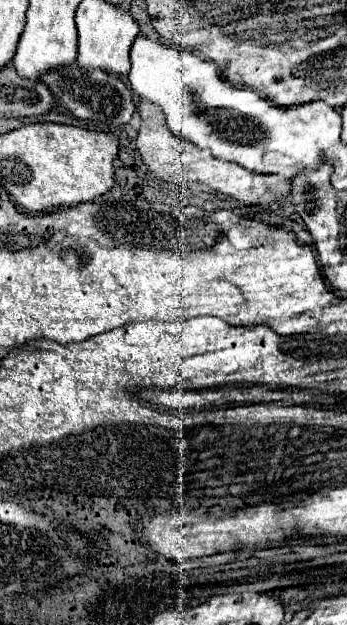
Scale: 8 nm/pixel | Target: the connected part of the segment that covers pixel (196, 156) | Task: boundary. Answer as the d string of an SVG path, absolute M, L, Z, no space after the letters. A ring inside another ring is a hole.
M137 98L135 104L137 104L141 120L143 120L141 128L139 128L139 136L137 136L137 150L143 158L143 162L149 166L149 170L153 170L159 178L173 182L177 186L185 186L191 182L203 182L217 192L233 196L235 200L239 200L245 206L267 204L267 202L273 202L273 200L289 194L289 180L279 178L279 176L255 174L255 172L241 168L235 162L217 160L211 156L209 150L199 150L195 144L191 144L187 140L179 140L177 136L173 136L167 128L167 122L165 122L161 108L157 108L155 104L141 100L141 98Z

